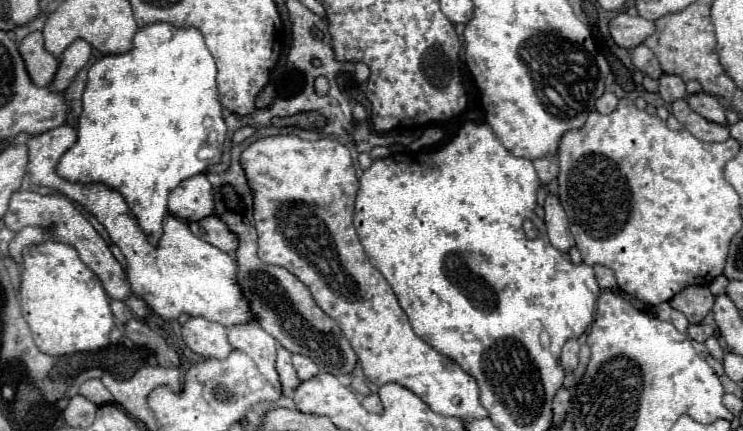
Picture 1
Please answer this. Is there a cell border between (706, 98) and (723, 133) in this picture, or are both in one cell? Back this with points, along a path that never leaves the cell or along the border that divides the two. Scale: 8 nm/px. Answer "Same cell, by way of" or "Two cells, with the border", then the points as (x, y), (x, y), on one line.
Two cells, with the border (685, 98), (686, 103), (696, 113), (702, 115), (704, 119), (710, 120), (712, 123), (727, 124)

